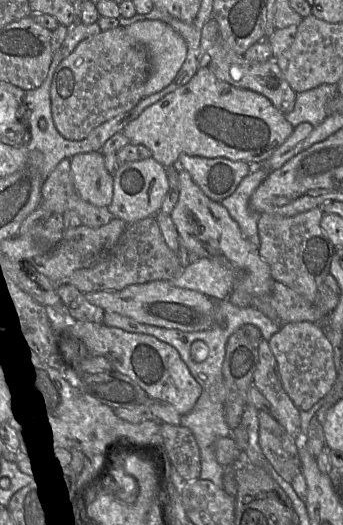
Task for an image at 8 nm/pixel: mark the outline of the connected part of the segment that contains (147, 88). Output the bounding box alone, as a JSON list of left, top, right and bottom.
[125,20,187,97]

